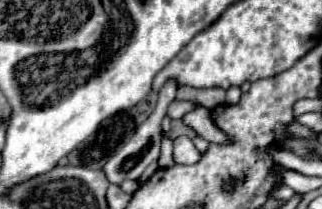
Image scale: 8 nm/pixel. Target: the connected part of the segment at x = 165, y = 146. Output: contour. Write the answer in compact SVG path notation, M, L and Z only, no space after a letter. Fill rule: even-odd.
M163 137L163 143L161 143L161 159L159 159L159 169L167 169L167 167L173 167L175 161L173 161L173 141Z

